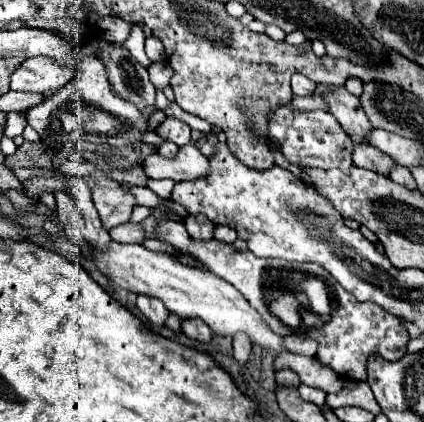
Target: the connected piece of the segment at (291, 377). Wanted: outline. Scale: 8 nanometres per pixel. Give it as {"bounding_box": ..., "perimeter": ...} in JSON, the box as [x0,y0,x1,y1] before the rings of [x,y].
{"bounding_box":[276,369,300,387],"perimeter":[[[280,369],[280,371],[276,371],[276,383],[278,385],[290,385],[290,387],[300,387],[300,377],[298,377],[298,373],[296,371],[292,371],[292,369]]]}

